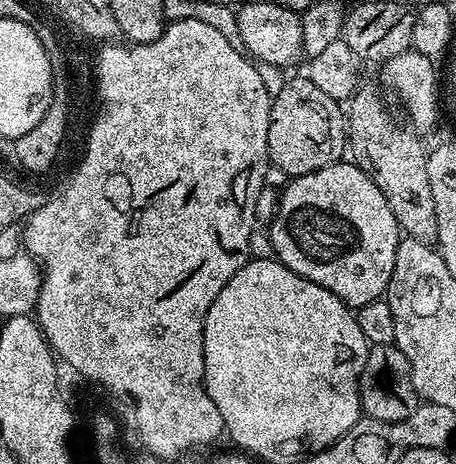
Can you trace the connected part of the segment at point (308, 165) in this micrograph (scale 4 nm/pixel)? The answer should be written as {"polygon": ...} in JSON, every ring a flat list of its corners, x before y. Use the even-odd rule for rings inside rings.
{"polygon":[[306,76,292,78,280,91,275,91,270,108,270,128,268,129,268,160,287,176,309,174,341,161,346,150,346,114,341,103,330,100,326,92,320,91,315,84,310,84]]}

